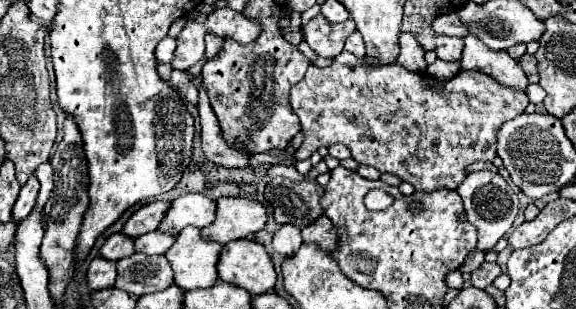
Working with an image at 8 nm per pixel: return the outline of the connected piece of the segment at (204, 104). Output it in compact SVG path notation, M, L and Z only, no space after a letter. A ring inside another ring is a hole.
M200 83L198 93L200 93L198 113L200 113L200 125L202 125L202 151L206 159L222 167L248 167L250 159L224 143L222 131L216 121L216 115L212 113L204 83Z

